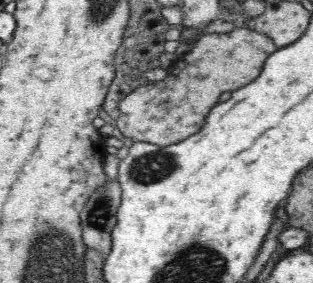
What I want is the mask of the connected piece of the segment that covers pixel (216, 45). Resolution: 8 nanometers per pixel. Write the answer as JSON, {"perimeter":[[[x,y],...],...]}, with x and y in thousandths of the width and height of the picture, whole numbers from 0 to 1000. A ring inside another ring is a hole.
{"perimeter":[[[780,95],[751,99],[728,117],[652,120],[601,187],[575,198],[575,208],[543,237],[521,286],[476,290],[473,300],[444,304],[383,353],[380,413],[364,428],[364,449],[377,449],[396,484],[486,512],[530,519],[530,512],[588,498],[597,484],[633,470],[633,456],[645,456],[645,442],[658,435],[652,424],[658,406],[696,364],[696,350],[716,325],[741,329],[815,286],[853,201],[885,170],[853,124]]]}

